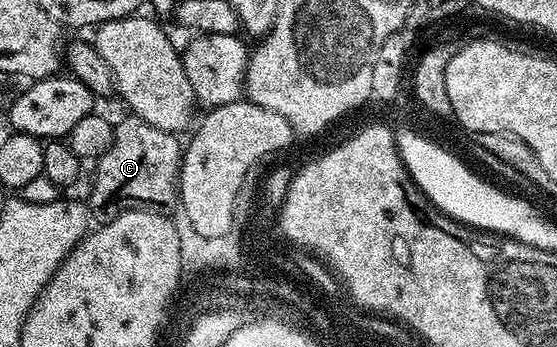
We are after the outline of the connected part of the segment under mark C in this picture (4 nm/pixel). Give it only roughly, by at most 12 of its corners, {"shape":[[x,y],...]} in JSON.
{"shape":[[114,123],[94,163],[95,220],[179,202],[181,142]]}

